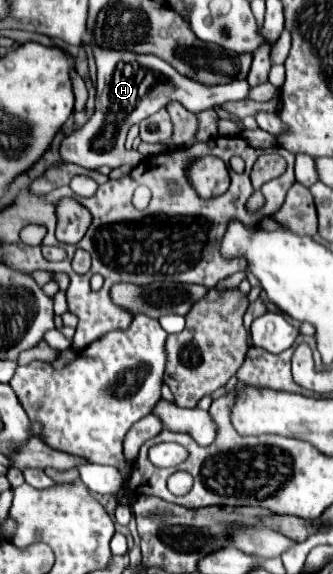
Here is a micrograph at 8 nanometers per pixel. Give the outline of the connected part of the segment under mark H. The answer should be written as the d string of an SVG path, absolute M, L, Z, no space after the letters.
M96 49L94 59L98 67L96 111L88 119L88 123L78 131L74 131L72 135L68 135L60 147L60 155L64 161L82 165L84 169L98 169L102 165L122 165L122 161L126 161L128 165L138 163L140 161L138 153L128 153L124 147L128 129L140 123L142 119L154 115L156 111L166 109L168 103L172 101L178 101L192 113L200 113L204 109L212 109L226 101L248 99L250 93L246 81L232 81L232 85L210 87L186 75L180 75L172 65L152 55Z

